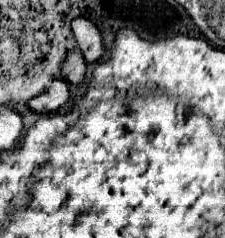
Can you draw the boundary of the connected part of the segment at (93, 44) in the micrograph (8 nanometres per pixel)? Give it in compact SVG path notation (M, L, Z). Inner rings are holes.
M75 18L71 20L71 32L75 36L75 42L85 56L85 62L95 62L103 56L103 42L101 32L95 28L95 24L87 18Z

